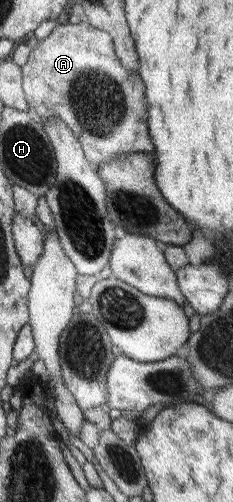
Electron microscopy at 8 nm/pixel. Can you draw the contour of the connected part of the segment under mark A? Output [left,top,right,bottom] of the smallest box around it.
[21,22,155,167]

